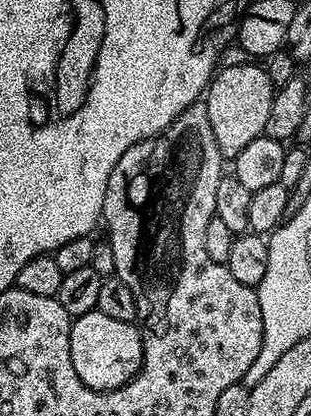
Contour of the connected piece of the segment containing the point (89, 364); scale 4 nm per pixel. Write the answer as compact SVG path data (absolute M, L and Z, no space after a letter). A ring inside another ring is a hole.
M98 309L70 323L70 359L76 376L93 390L115 390L132 380L142 369L142 331L134 322L112 320Z

